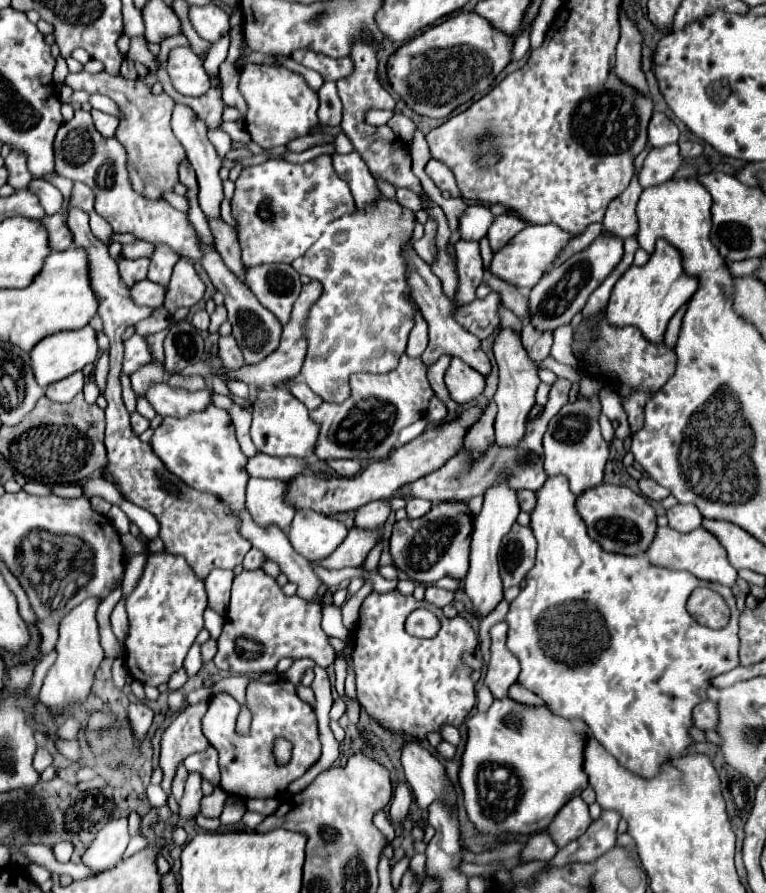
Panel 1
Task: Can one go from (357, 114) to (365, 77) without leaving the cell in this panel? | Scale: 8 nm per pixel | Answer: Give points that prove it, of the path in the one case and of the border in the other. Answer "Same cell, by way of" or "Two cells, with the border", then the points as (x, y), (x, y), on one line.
Same cell, by way of (361, 93)

